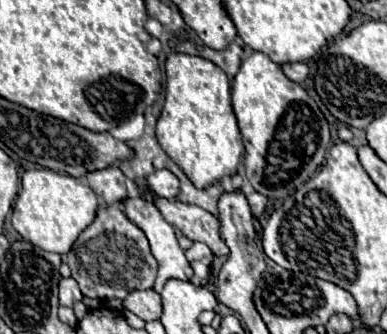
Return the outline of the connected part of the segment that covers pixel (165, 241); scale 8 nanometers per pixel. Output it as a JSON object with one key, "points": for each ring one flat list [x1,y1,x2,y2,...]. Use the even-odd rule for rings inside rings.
{"points":[[127,198,123,202,123,208,125,208,125,214,145,232,149,244,151,244,151,252,159,264,159,272,157,272,157,282,155,282,155,290,160,294,164,288,165,282,171,280,171,278,177,278,177,280,189,280,189,276,193,274,191,272,191,266,175,238,175,228,161,216,161,212,157,210,157,206,153,202,147,202,147,200,141,200,141,198]]}

